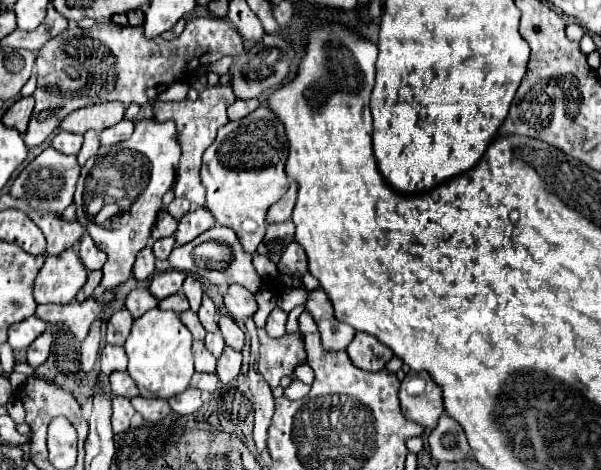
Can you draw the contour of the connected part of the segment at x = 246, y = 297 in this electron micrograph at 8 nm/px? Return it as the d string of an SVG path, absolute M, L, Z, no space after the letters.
M230 285L228 291L224 293L224 307L236 321L244 321L246 317L252 317L256 313L256 301L254 295L240 287L240 285Z

